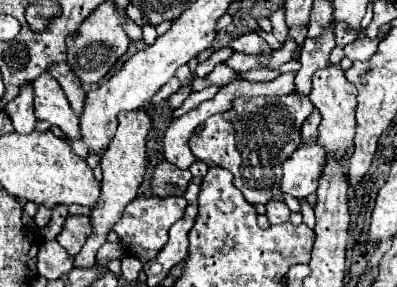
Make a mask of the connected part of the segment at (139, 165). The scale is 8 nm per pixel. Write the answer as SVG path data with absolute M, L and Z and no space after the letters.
M146 107L118 113L118 131L116 131L112 143L108 145L108 151L100 159L104 179L102 179L102 195L100 195L98 203L92 209L94 233L84 243L82 251L74 257L74 263L78 263L78 267L88 267L88 265L96 263L98 247L102 243L106 243L106 235L110 233L114 223L120 219L124 207L130 201L136 199L136 191L138 191L138 187L140 187L140 183L142 183L142 179L146 175L146 139L148 139L150 127L152 127L152 115L150 115L150 111Z

